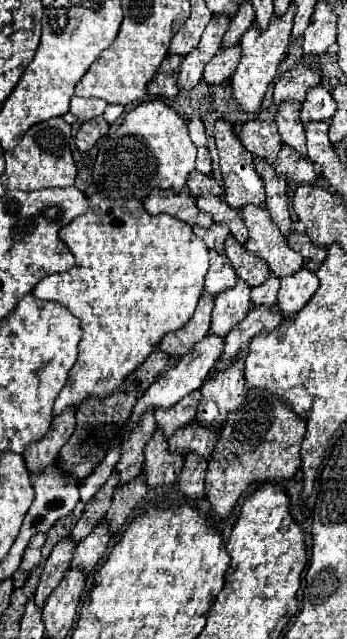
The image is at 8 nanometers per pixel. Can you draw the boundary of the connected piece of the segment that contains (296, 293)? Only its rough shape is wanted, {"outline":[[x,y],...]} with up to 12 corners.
{"outline":[[302,267],[280,279],[284,317],[300,311],[318,289],[314,271]]}

